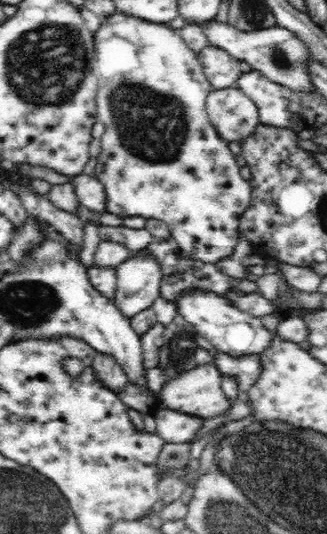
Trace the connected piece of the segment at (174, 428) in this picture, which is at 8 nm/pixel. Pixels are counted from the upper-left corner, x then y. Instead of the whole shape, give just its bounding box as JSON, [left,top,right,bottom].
[154,406,203,444]

